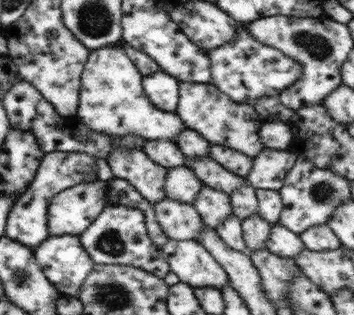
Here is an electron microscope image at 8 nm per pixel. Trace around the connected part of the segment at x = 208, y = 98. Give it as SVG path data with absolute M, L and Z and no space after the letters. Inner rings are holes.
M179 83L179 102L176 116L185 124L186 129L199 132L209 144L221 144L241 152L251 158L263 150L259 130L264 120L260 120L250 105L233 103L226 94L209 83Z

